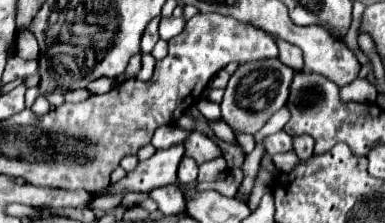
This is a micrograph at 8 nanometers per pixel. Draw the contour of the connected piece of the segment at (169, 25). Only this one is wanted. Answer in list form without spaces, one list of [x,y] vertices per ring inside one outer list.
[[[162,17],[162,21],[160,21],[160,37],[162,39],[172,39],[174,35],[178,35],[180,31],[182,31],[182,27],[184,27],[184,19],[182,17]]]

